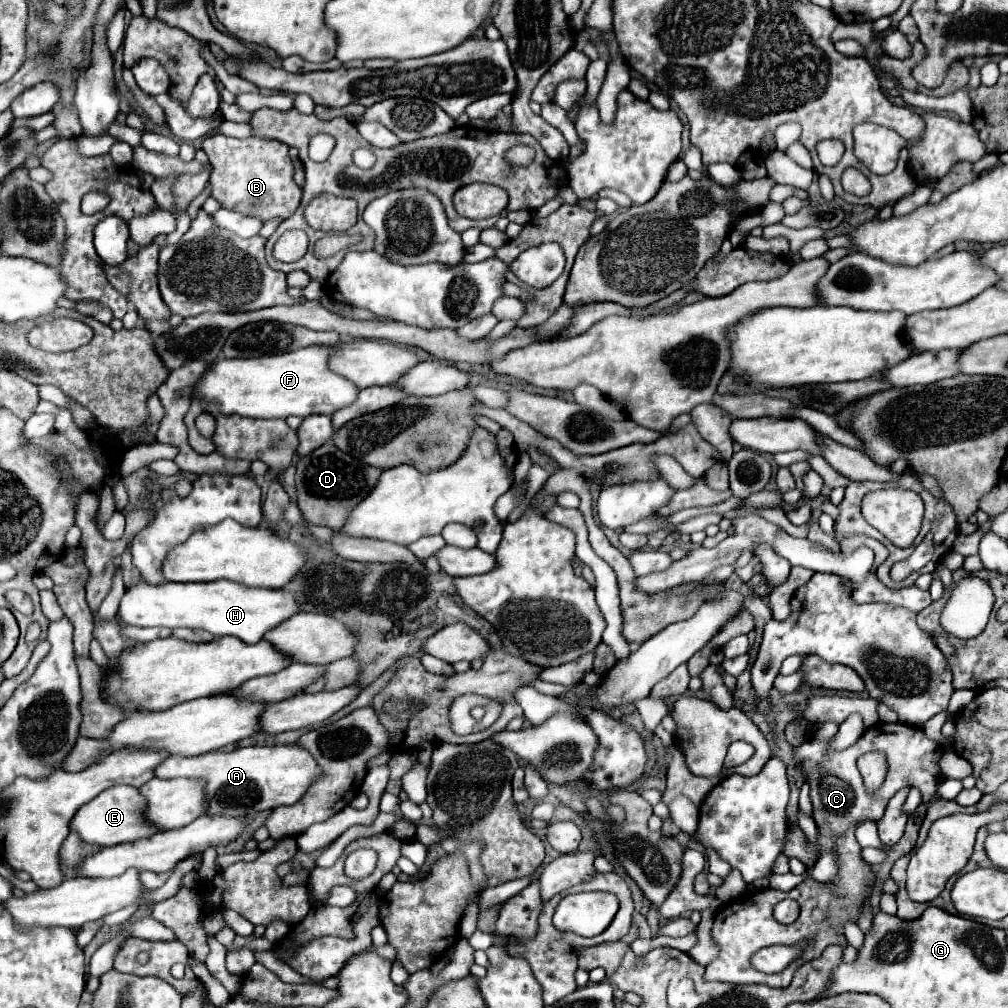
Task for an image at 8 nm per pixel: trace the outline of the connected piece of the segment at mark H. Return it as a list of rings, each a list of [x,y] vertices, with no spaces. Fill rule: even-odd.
[[[137,580],[127,586],[117,616],[131,626],[165,626],[165,628],[203,628],[213,636],[235,636],[247,644],[257,644],[265,632],[273,630],[293,614],[301,612],[301,604],[287,590],[251,588],[239,582],[217,580],[205,584],[165,582],[151,586]]]

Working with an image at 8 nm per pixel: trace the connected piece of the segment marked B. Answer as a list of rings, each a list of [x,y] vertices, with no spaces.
[[[225,134],[207,136],[203,150],[213,166],[211,186],[213,198],[227,210],[257,216],[263,222],[271,218],[289,218],[301,204],[301,188],[293,182],[293,162],[289,158],[289,146],[269,138],[229,138]]]

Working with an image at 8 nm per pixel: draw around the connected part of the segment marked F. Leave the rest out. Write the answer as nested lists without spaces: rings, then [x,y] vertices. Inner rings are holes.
[[[309,346],[289,354],[261,358],[219,360],[215,368],[195,384],[197,396],[217,400],[223,414],[243,414],[249,418],[287,418],[307,414],[333,414],[357,400],[359,388],[345,376],[329,370],[329,346]]]

